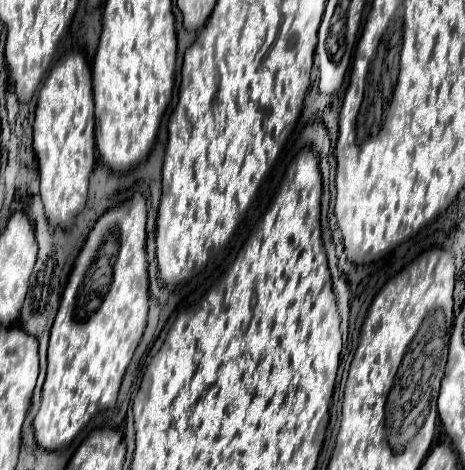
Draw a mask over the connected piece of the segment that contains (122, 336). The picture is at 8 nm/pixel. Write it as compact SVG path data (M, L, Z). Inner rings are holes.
M139 193L131 201L105 211L91 229L75 261L75 267L69 275L61 307L57 311L51 329L49 355L47 355L49 367L43 385L41 407L33 419L35 439L39 447L47 451L65 449L97 411L115 406L125 369L147 325L149 279L147 279L147 255L145 255L145 221L147 221L145 197Z

